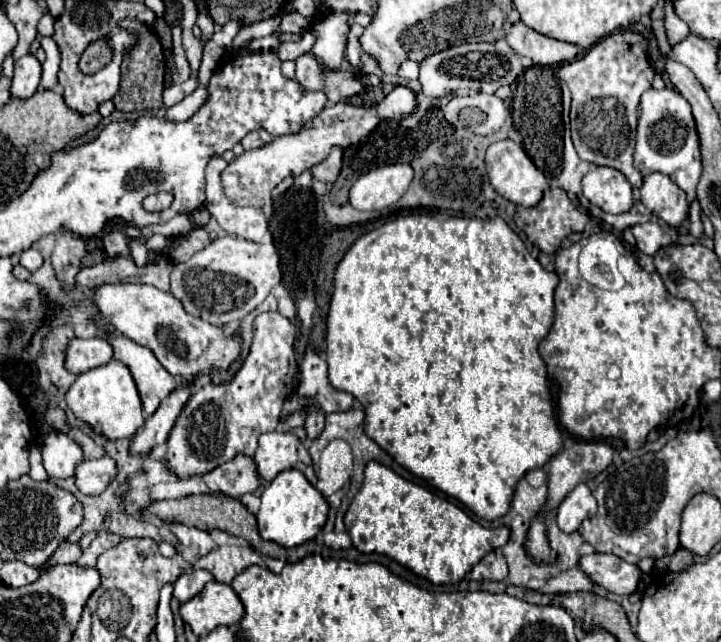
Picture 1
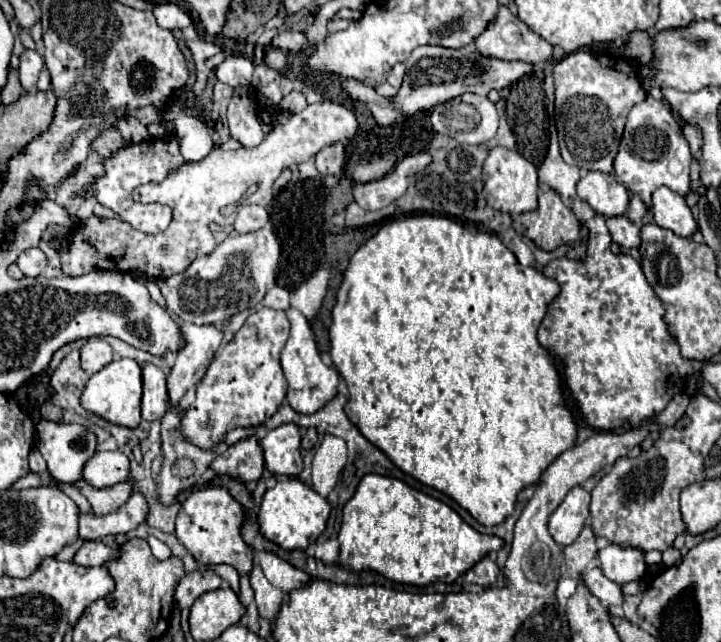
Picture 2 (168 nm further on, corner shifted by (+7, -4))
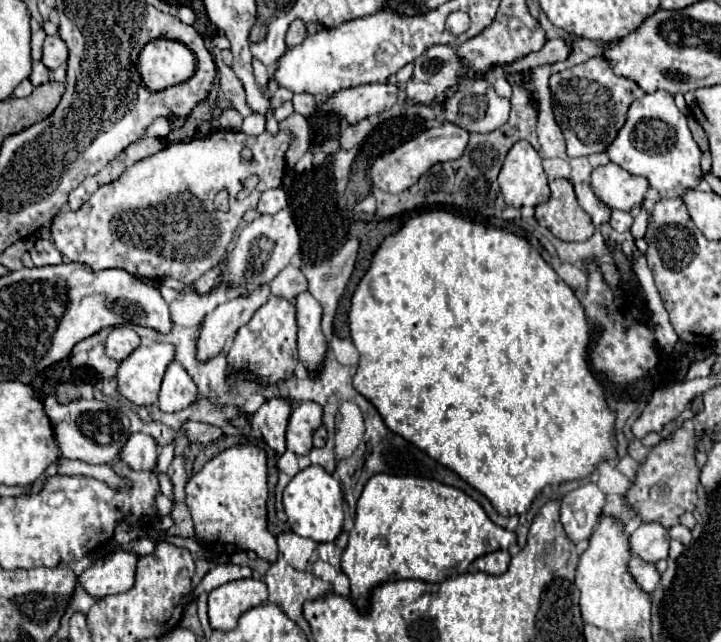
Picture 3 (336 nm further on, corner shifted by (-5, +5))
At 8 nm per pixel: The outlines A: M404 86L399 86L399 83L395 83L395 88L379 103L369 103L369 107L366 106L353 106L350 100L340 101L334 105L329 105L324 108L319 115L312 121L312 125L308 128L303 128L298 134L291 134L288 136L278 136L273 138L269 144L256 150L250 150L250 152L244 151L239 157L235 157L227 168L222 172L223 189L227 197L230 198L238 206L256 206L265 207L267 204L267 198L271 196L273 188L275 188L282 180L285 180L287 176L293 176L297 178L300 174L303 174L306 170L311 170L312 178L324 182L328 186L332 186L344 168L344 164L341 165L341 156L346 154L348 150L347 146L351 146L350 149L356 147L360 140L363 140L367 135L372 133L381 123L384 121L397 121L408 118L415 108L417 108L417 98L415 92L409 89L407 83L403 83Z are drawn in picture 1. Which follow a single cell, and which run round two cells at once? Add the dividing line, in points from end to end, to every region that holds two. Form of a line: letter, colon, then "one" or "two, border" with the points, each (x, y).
A: two, border (346, 150), (340, 146), (333, 146), (326, 156), (310, 169)

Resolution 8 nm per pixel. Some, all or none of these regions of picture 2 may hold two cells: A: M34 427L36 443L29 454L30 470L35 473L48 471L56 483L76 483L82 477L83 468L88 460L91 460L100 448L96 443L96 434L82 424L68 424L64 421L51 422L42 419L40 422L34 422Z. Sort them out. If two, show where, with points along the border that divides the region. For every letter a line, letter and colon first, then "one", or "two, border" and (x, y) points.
A: two, border (34, 447), (43, 457), (47, 470)

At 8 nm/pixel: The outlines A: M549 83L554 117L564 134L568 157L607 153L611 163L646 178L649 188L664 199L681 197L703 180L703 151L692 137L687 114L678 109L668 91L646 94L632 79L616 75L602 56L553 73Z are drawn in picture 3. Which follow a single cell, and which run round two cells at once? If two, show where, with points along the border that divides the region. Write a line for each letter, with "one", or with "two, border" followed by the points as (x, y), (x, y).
A: two, border (646, 94), (637, 98), (627, 108), (625, 121), (605, 152)

